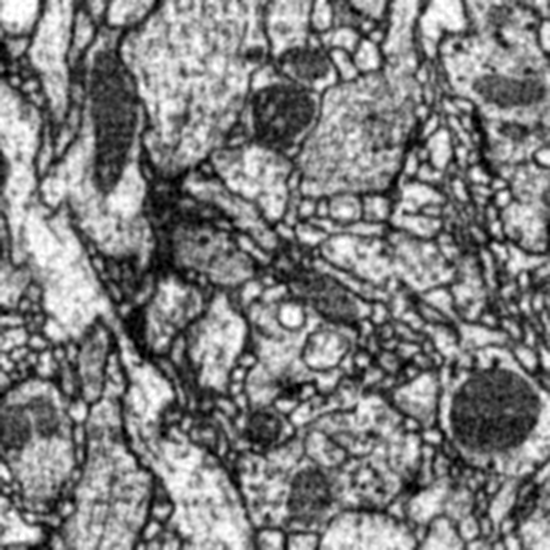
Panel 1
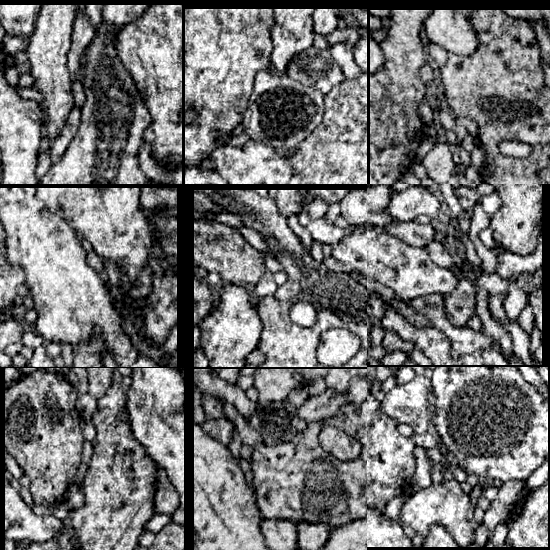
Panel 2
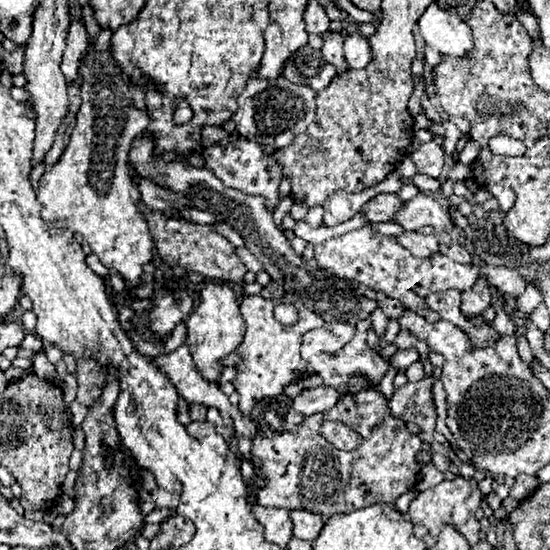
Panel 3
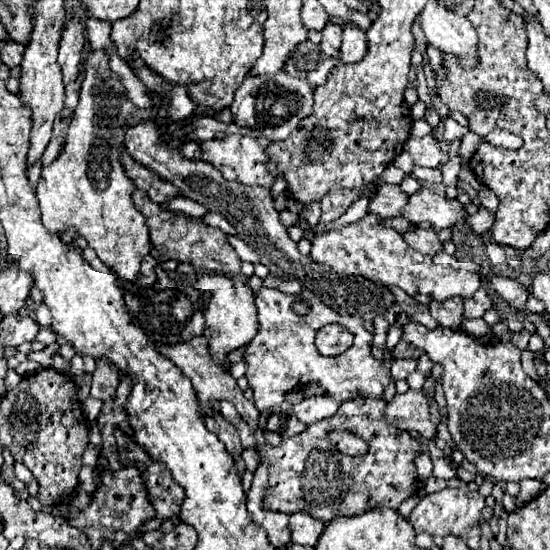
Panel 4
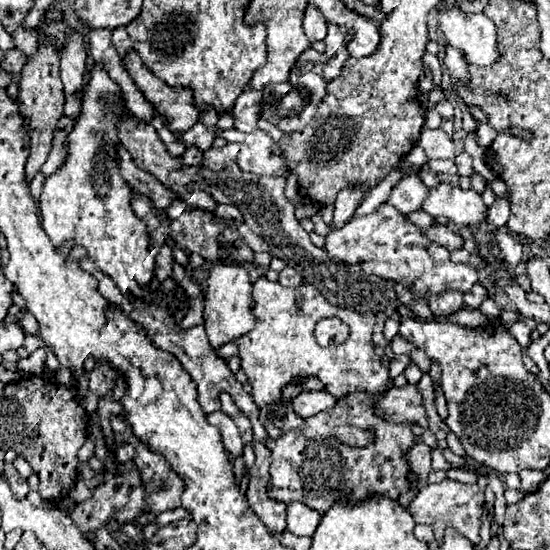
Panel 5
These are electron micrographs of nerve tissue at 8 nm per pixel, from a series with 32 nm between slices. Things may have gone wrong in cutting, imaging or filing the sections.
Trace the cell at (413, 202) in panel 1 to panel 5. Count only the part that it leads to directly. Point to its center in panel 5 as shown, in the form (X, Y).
(462, 207)

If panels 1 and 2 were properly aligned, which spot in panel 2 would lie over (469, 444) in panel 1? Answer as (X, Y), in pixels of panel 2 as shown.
(464, 449)

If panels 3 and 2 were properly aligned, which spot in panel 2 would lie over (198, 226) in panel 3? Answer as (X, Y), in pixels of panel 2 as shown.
(215, 225)

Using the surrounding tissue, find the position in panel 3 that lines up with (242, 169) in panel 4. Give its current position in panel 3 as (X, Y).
(243, 176)

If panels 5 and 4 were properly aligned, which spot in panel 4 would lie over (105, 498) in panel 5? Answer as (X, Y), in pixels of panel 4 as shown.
(106, 505)

